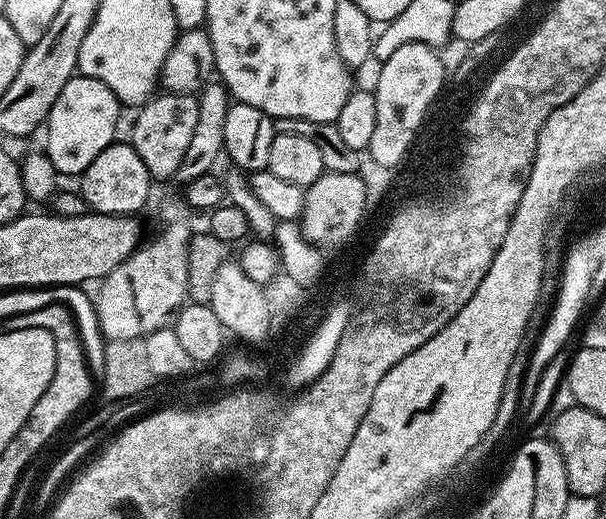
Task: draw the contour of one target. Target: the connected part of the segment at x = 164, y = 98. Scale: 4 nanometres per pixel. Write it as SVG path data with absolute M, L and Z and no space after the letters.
M159 93L137 111L134 127L130 130L129 145L144 160L144 168L148 168L151 179L173 179L180 168L181 161L192 141L196 129L198 98L192 94Z

